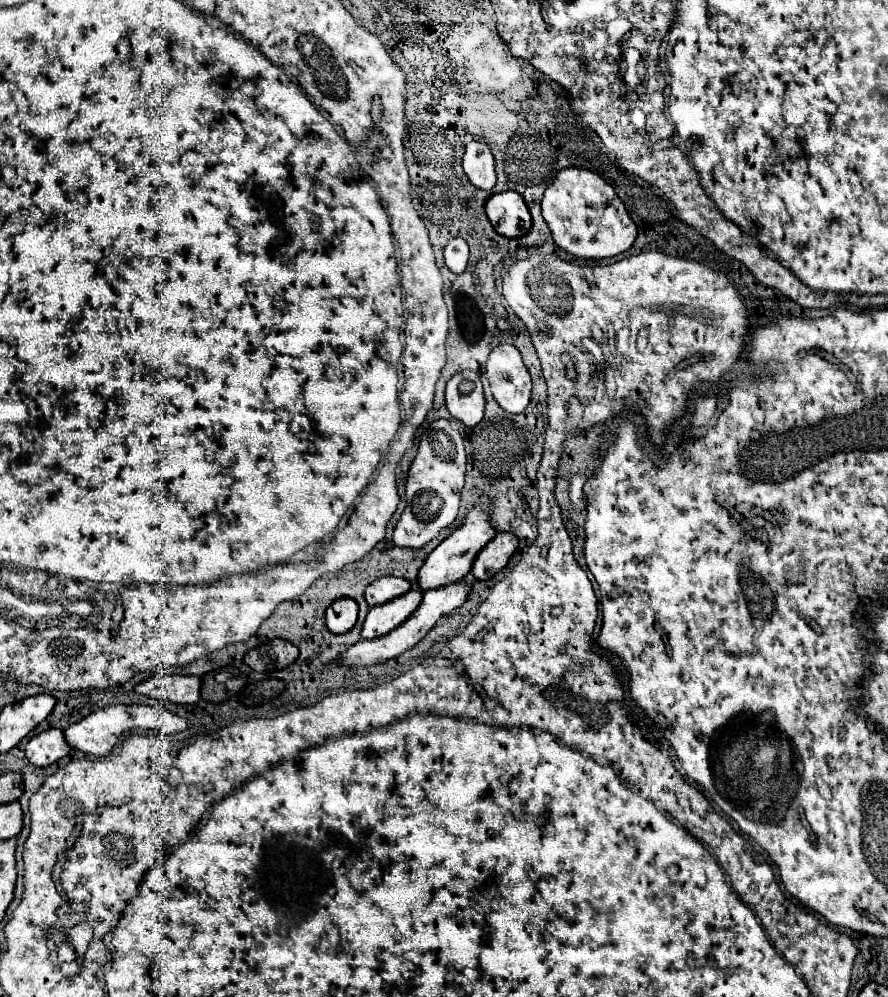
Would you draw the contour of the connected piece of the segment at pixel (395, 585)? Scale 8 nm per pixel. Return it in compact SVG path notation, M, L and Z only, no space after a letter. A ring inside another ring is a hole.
M394 575L380 577L366 587L366 603L370 607L376 607L376 605L388 603L396 597L402 597L408 591L410 591L410 581L406 581L402 577L394 577Z

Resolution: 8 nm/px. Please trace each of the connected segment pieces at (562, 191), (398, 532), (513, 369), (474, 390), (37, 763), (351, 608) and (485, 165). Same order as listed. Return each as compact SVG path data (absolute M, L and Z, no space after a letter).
M582 167L560 169L542 197L542 217L558 247L580 259L604 259L624 253L636 239L636 225L630 219L616 191L594 171Z
M448 419L430 421L420 437L418 455L414 457L408 471L406 479L408 505L394 527L394 545L420 549L428 541L438 537L438 533L456 519L460 507L460 491L464 487L464 471L466 453L458 429L454 429Z
M496 345L486 365L496 403L508 413L522 413L530 403L532 381L514 345Z
M460 371L446 383L446 407L466 427L476 427L484 417L484 391L478 373Z
M48 729L40 735L32 737L26 745L26 759L34 767L46 767L56 763L58 759L66 757L70 753L70 745L64 739L64 733L60 729Z
M348 597L336 599L328 609L326 609L326 627L340 635L348 633L358 619L358 603Z
M472 141L466 145L466 153L462 159L462 167L472 185L478 189L490 191L496 185L496 171L494 171L494 155L490 147L482 141Z

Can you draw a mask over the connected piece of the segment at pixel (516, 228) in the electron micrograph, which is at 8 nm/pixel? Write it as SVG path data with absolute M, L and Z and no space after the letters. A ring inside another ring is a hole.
M516 191L494 193L488 197L484 209L496 213L496 231L504 231L504 237L522 237L532 227L528 207Z

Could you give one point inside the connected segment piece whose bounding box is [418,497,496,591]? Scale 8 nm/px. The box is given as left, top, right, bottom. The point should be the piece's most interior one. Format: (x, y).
(452, 559)

